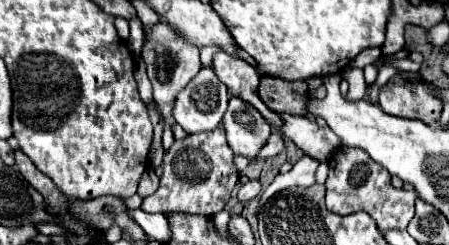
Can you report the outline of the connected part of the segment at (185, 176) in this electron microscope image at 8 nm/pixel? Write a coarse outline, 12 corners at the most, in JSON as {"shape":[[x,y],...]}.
{"shape":[[225,130],[165,152],[145,212],[213,216],[239,174]]}

